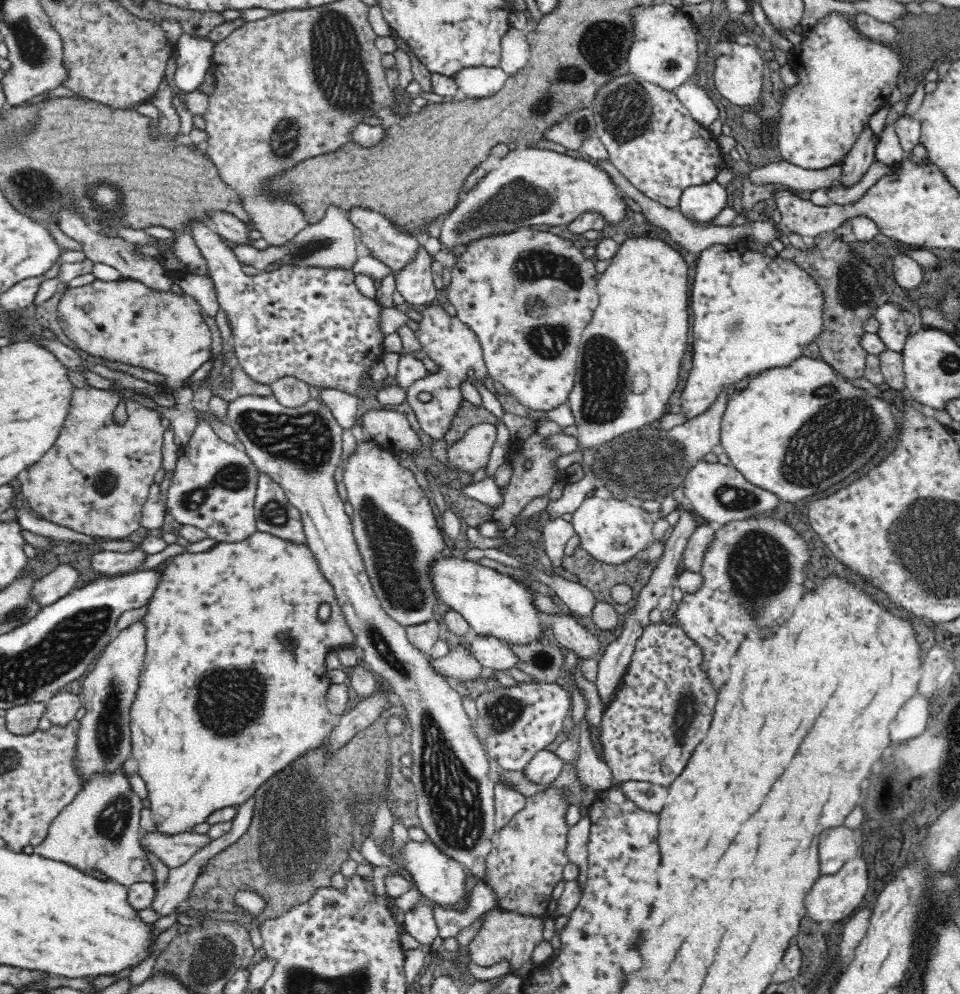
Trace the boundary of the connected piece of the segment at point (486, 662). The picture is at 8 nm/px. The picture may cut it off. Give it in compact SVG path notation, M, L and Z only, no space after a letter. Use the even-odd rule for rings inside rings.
M477 636L472 643L472 653L482 663L486 673L502 672L502 670L507 672L514 670L520 664L520 657L512 650L512 647L495 638Z

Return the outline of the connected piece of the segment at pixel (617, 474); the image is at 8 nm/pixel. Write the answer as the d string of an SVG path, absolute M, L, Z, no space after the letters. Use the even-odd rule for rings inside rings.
M724 392L718 402L714 404L708 412L704 412L700 416L690 419L687 423L680 427L674 428L658 428L656 425L649 426L643 430L636 429L626 432L608 442L604 441L599 445L590 447L589 458L587 459L587 469L592 471L597 483L614 497L614 500L629 501L638 503L639 501L650 500L666 500L666 496L670 496L674 489L684 485L686 476L690 474L692 468L701 462L704 456L708 454L718 453L721 446L721 421L724 411L727 408L726 392Z

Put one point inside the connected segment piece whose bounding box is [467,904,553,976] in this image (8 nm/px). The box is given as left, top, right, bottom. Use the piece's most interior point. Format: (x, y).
(509, 934)

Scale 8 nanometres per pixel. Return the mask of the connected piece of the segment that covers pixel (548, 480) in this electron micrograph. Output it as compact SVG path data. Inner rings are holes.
M536 434L521 445L520 460L514 464L514 472L511 477L510 487L505 494L502 504L493 512L494 522L492 522L492 524L494 524L495 534L497 534L497 536L504 536L504 532L510 530L510 526L513 525L514 516L517 516L532 498L546 494L550 486L554 484L554 480L565 478L564 474L551 472L549 462L554 457L558 457L559 454L553 454L553 452L543 450L543 442L541 442L541 440L542 438ZM528 458L532 460L532 467L530 469L524 469L522 463Z

